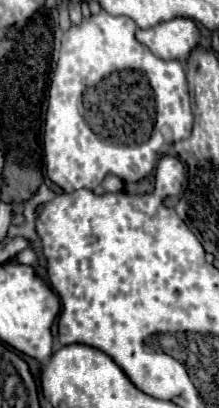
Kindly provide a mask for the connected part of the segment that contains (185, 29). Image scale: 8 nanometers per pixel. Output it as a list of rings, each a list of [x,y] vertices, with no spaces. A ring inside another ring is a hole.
[[[175,18],[169,22],[161,22],[149,30],[137,30],[137,40],[161,60],[185,62],[191,50],[199,46],[201,32],[195,22]]]

